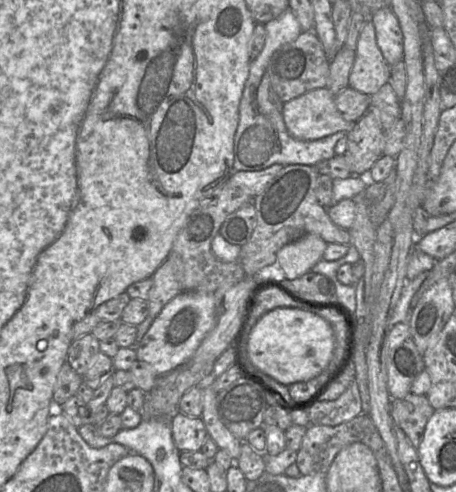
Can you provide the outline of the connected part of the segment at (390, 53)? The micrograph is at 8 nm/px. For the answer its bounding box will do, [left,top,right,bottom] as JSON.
[367,8,404,64]

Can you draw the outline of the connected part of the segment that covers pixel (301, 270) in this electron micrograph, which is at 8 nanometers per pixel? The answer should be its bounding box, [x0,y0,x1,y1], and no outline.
[277,234,328,280]

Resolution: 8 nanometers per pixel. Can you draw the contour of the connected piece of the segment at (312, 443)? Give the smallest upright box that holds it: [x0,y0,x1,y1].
[295,414,388,475]

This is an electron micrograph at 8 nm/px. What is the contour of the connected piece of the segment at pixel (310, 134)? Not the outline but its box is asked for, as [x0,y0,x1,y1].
[282,88,355,140]

